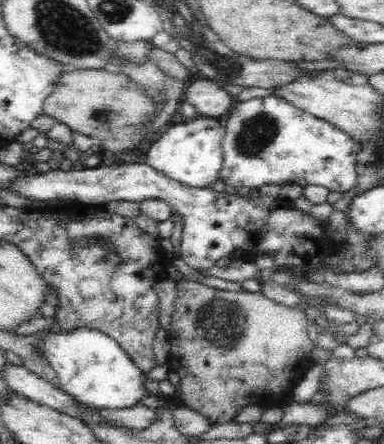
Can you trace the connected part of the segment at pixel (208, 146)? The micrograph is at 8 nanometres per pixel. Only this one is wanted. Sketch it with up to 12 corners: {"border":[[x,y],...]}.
{"border":[[173,120],[144,163],[183,186],[208,188],[224,127]]}

